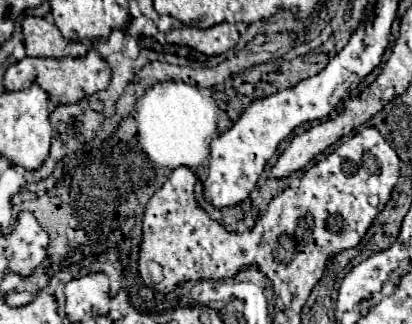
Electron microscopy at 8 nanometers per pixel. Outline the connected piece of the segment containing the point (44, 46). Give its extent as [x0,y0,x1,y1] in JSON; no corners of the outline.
[22,16,90,58]

